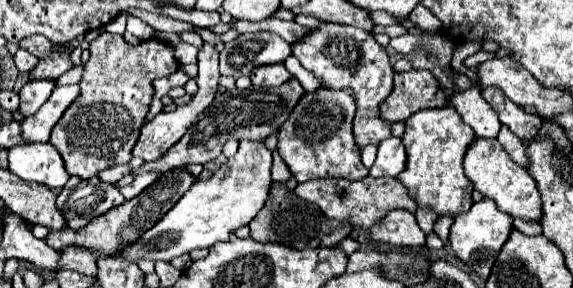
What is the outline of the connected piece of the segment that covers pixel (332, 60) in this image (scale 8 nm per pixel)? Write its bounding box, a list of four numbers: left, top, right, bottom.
[293,23,393,149]

